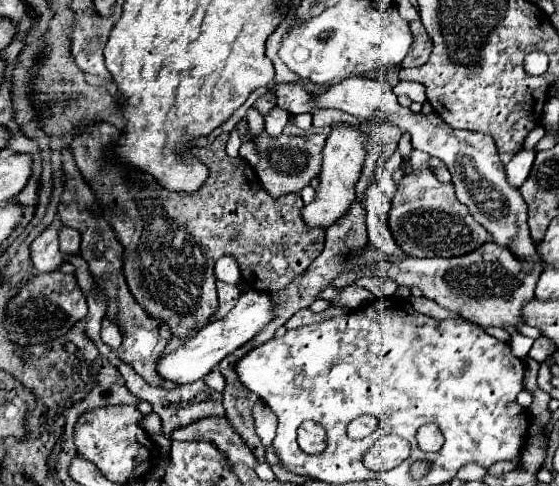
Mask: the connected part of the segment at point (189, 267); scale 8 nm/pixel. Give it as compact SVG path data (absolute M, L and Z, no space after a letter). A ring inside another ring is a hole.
M95 122L91 126L81 128L71 142L73 158L95 190L95 196L101 204L107 204L105 218L113 228L117 240L123 244L123 274L127 286L135 300L149 312L149 316L159 318L169 324L171 334L185 338L193 328L203 328L217 310L217 296L215 296L215 276L213 264L217 258L229 254L235 260L241 271L244 283L254 290L271 294L299 276L323 250L325 236L319 230L305 230L303 220L299 220L299 210L303 208L303 200L299 194L285 194L281 198L269 196L255 178L255 170L243 158L229 158L225 154L225 144L229 134L217 136L209 146L195 148L195 156L199 156L207 168L209 178L205 186L199 188L195 194L171 194L157 186L153 178L147 174L135 172L121 164L105 164L107 146L121 136L121 130L107 124Z

